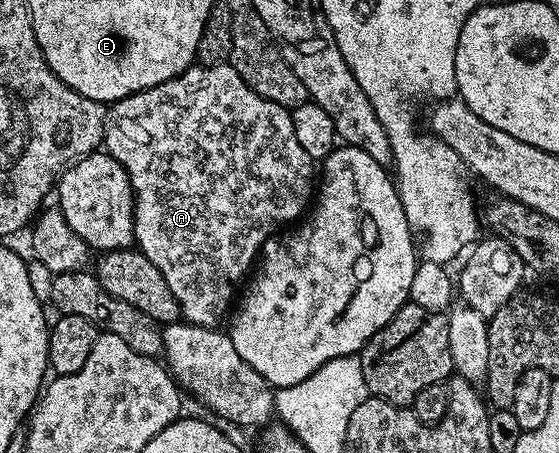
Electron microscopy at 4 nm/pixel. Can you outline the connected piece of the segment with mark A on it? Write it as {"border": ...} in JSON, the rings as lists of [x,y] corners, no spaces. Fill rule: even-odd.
{"border":[[[193,64],[177,78],[171,78],[154,88],[146,88],[142,92],[126,96],[120,102],[111,103],[106,114],[102,146],[114,160],[118,160],[118,164],[122,164],[132,184],[134,195],[132,233],[135,245],[140,253],[148,257],[150,264],[154,264],[154,268],[162,272],[166,284],[170,284],[170,292],[174,292],[174,300],[178,300],[183,321],[191,322],[194,326],[216,328],[221,325],[220,321],[223,320],[224,313],[226,318],[233,305],[232,293],[235,292],[236,285],[243,280],[244,273],[248,269],[248,273],[253,269],[266,239],[273,237],[274,232],[279,231],[276,229],[283,222],[295,223],[309,209],[310,199],[314,194],[314,170],[312,174],[314,160],[306,156],[302,144],[298,144],[294,136],[294,124],[289,107],[279,106],[258,96],[258,92],[254,92],[245,84],[242,76],[238,76],[238,72],[231,64],[223,66]]]}

